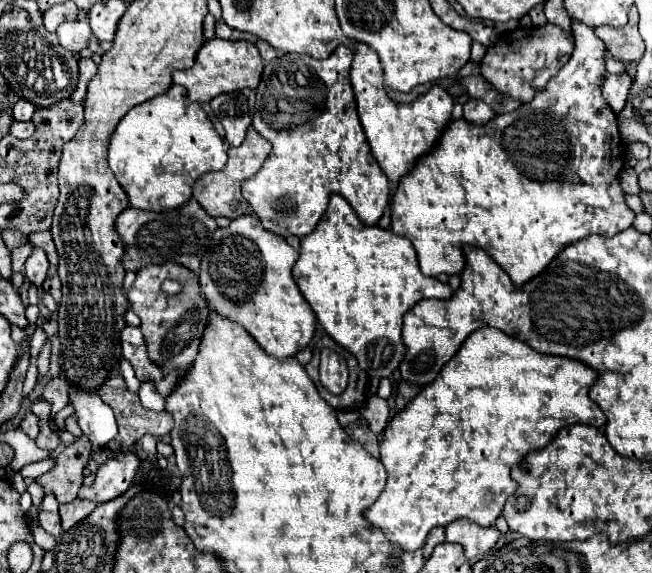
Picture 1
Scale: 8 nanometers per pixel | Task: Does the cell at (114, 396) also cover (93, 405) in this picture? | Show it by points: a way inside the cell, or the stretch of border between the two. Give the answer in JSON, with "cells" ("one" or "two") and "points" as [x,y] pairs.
{"cells":"two","points":[[98,392],[100,399],[112,408],[118,426],[118,434],[112,442],[109,442],[107,448]]}

